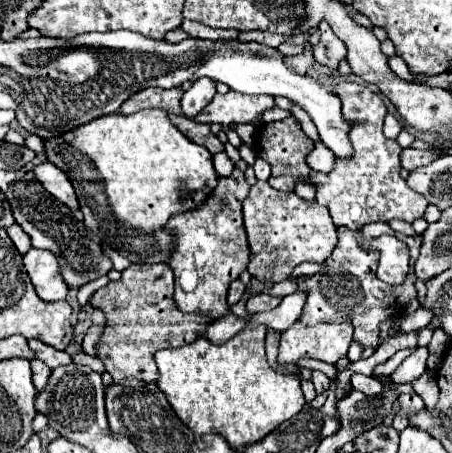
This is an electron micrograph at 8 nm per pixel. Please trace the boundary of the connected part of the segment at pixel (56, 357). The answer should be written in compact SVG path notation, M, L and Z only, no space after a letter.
M30 339L28 345L30 345L30 349L36 353L36 357L42 359L50 369L56 369L56 367L60 367L60 365L72 363L72 357L70 357L66 351L58 351L58 349L54 349L54 347L38 341L38 339Z

